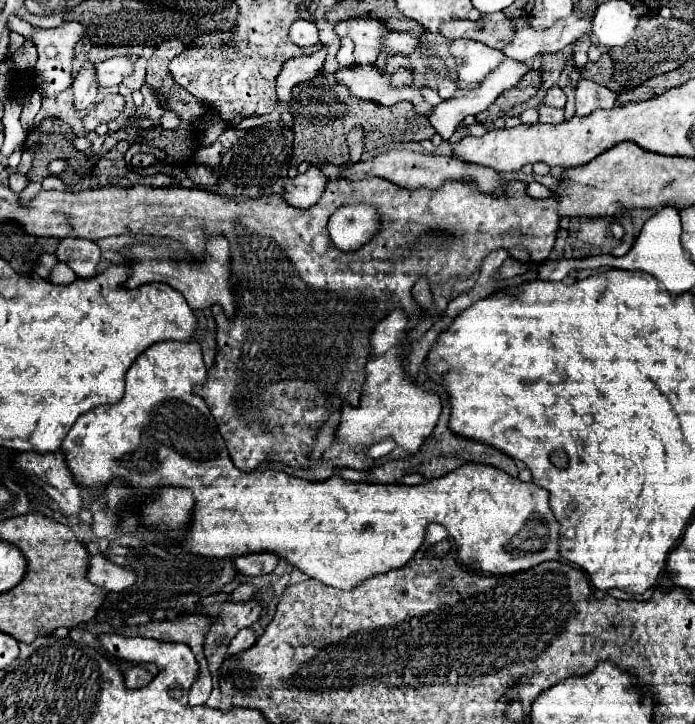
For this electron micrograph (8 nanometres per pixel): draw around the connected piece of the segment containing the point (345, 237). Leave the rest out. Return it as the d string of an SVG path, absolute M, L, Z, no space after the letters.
M351 204L339 208L329 218L329 236L339 250L351 252L361 248L377 232L377 212L369 204Z

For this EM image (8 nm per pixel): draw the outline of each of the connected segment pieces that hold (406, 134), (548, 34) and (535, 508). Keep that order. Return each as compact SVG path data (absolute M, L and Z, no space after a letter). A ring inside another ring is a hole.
M317 74L313 80L301 82L291 90L291 114L295 120L295 144L293 144L293 166L301 162L309 162L311 166L321 168L327 164L345 164L347 136L353 128L363 128L365 136L365 150L381 148L389 142L399 142L399 138L409 140L423 140L435 134L433 126L429 124L427 116L421 116L413 110L413 104L399 102L393 106L377 106L369 100L355 98L347 92L343 84L335 80L333 74Z
M571 14L569 18L561 20L559 24L547 30L539 30L533 26L519 28L513 42L509 42L503 52L513 60L527 62L533 60L535 54L557 52L567 44L573 44L585 32L591 32L591 22L579 18L577 14Z
M169 340L153 344L135 360L125 378L125 398L119 404L97 406L81 414L61 444L73 480L93 498L103 498L113 480L125 482L125 486L131 490L131 498L117 512L117 530L125 534L137 534L161 544L165 550L193 552L209 558L273 552L305 572L309 578L341 590L351 590L375 574L383 574L407 564L421 546L429 522L439 522L445 526L457 544L457 560L479 572L515 574L547 560L559 560L561 536L557 518L549 506L549 492L533 482L525 484L519 478L485 464L463 464L441 478L433 478L417 486L347 482L339 476L309 482L273 468L241 472L235 468L229 456L227 444L217 428L217 422L213 420L209 406L199 394L193 392L195 386L201 386L207 380L207 366L197 342ZM163 488L191 490L195 498L191 520L179 540L171 540L165 536L165 532L151 530L141 524L141 504L149 496L161 494Z

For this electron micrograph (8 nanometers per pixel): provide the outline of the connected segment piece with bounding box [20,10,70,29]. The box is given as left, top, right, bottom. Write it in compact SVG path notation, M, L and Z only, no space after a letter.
M67 10L57 14L44 15L44 16L35 16L35 15L20 16L20 19L28 22L29 24L31 24L32 27L38 27L42 29L54 28L63 24L64 18L69 12L70 11Z

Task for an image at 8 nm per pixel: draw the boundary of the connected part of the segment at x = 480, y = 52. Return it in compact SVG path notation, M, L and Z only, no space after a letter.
M447 38L449 54L457 68L457 78L465 84L481 84L489 72L507 56L499 50L491 50L489 46L463 38Z

